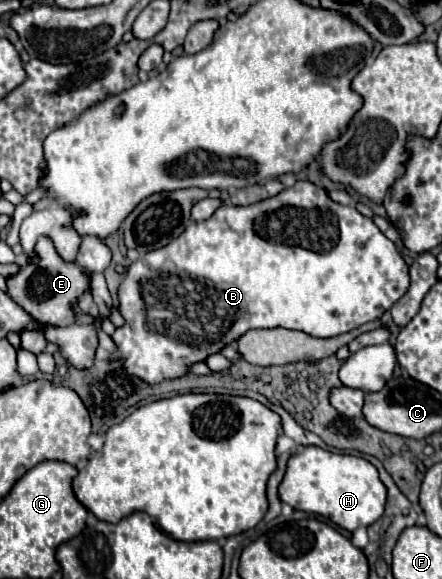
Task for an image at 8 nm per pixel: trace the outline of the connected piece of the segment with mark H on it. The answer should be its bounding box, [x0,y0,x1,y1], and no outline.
[278,446,386,532]

